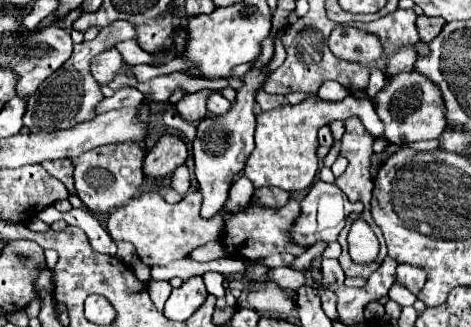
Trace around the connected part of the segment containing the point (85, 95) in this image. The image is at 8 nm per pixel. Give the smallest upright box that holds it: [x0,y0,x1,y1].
[23,20,137,132]

